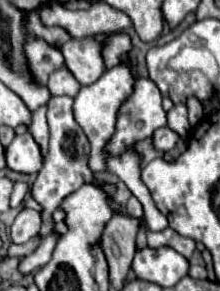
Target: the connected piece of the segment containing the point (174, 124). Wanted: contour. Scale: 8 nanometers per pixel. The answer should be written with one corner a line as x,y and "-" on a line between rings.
175,105
167,113
167,127
175,131
179,137
187,137
189,133
189,121
187,121
187,107
185,105

